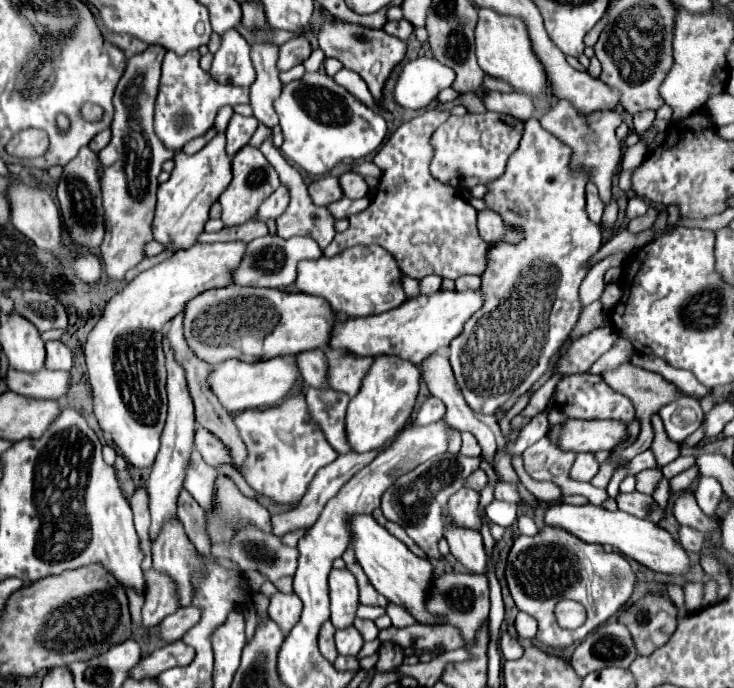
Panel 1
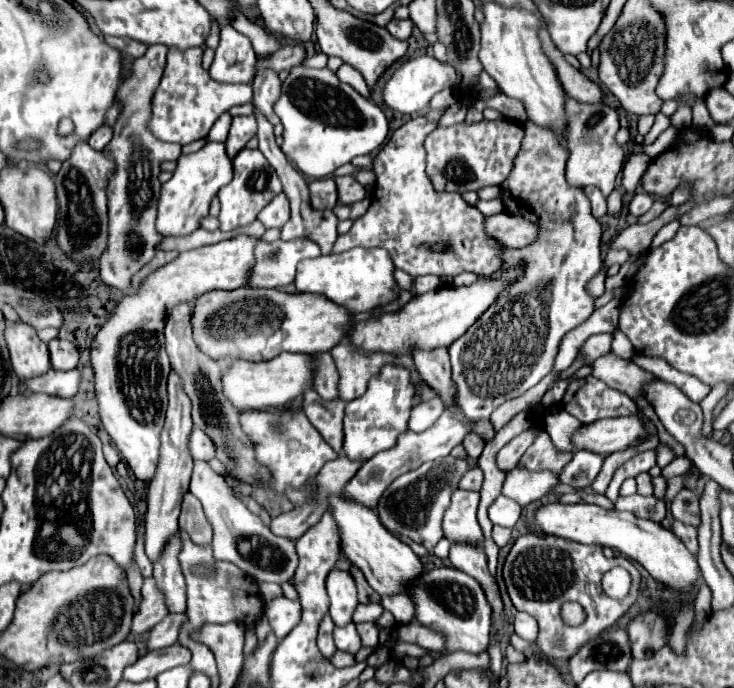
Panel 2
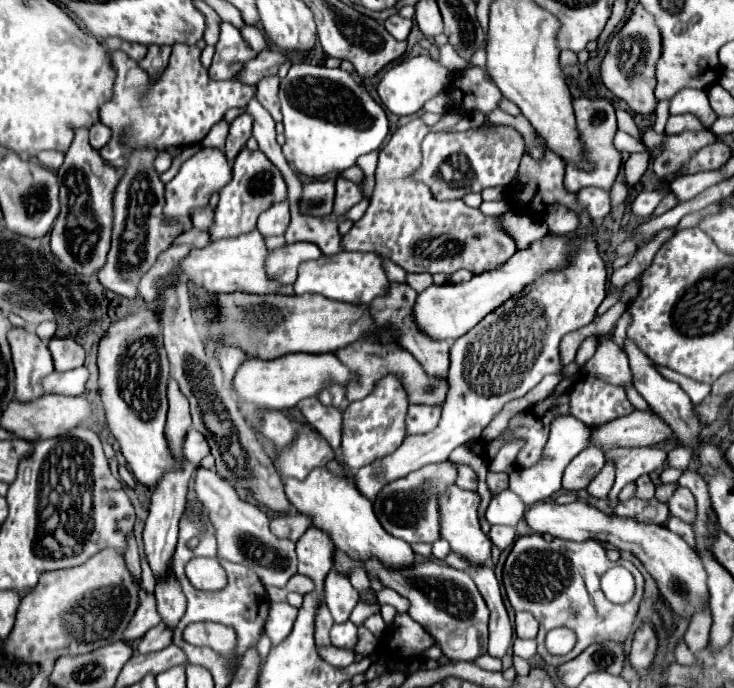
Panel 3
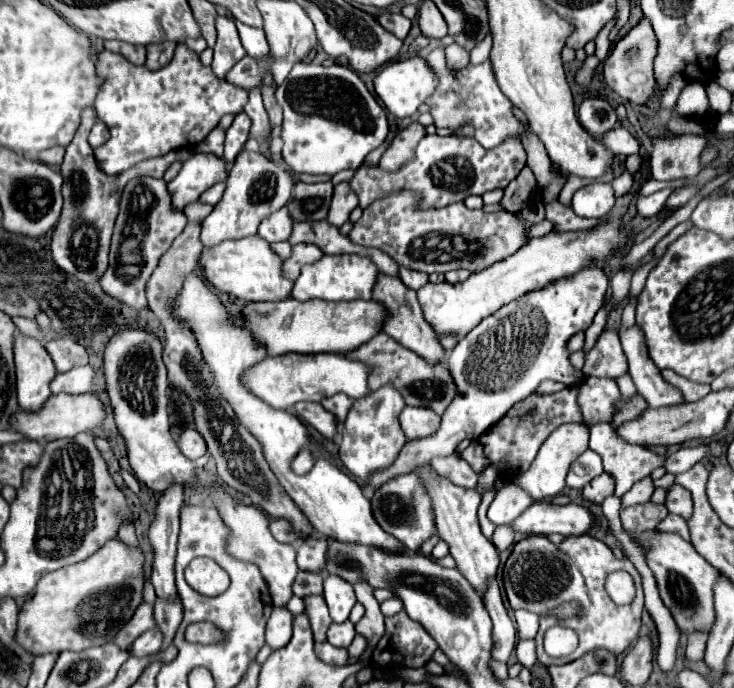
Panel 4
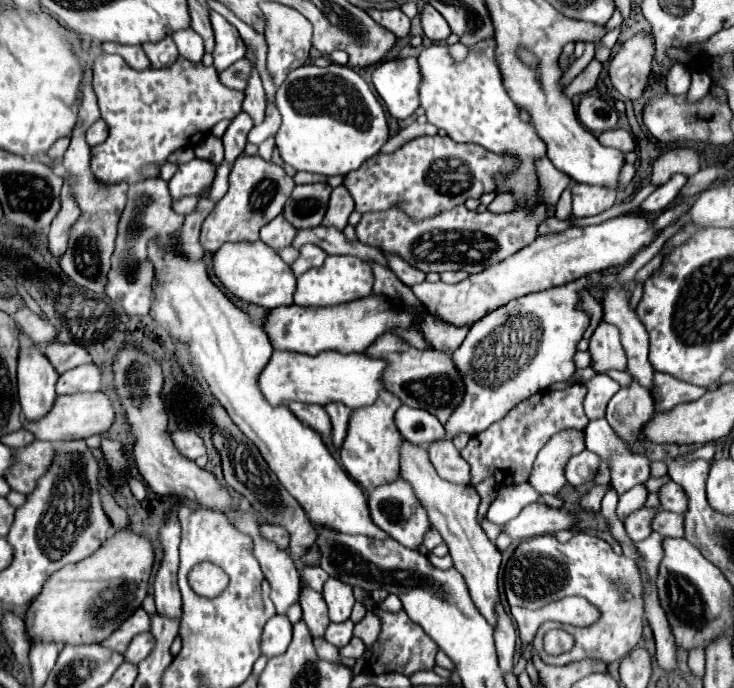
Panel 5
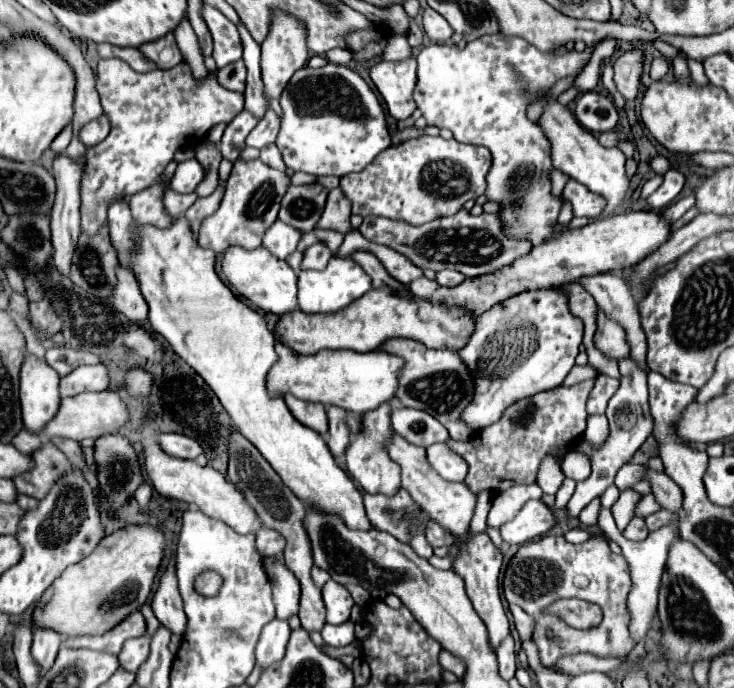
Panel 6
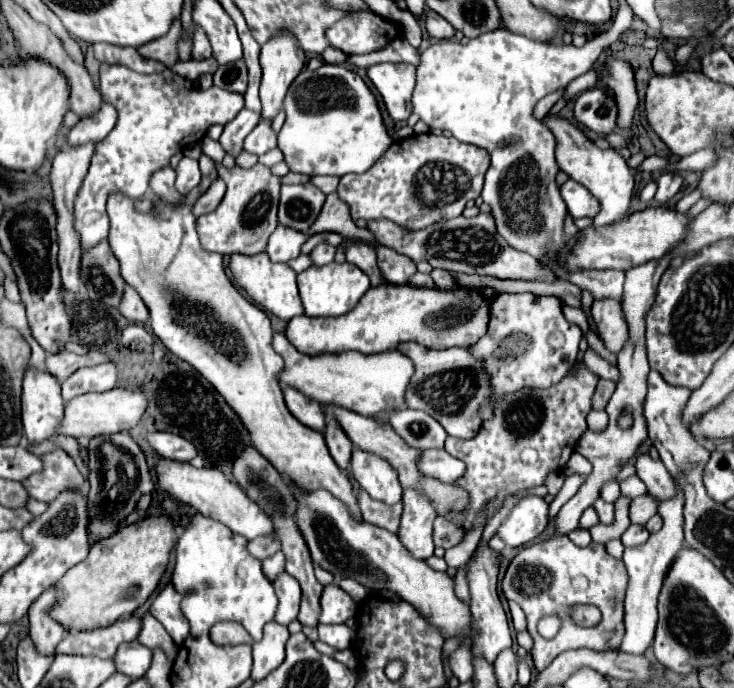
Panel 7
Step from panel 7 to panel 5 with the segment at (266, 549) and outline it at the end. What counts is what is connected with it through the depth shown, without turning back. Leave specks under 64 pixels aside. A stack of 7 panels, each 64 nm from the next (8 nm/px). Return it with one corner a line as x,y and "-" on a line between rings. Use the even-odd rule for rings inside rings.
262,524
260,526
260,534
268,540
268,542
274,542
278,548
286,548
288,546
288,532
280,526
272,526
272,524

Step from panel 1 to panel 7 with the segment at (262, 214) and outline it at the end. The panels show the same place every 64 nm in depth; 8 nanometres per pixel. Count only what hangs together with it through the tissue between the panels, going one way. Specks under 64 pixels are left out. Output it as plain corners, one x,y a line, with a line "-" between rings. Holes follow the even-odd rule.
278,224
274,234
268,240
266,254
270,256
272,262
290,262
300,256
300,248
306,242
306,234
296,232
292,228
284,228

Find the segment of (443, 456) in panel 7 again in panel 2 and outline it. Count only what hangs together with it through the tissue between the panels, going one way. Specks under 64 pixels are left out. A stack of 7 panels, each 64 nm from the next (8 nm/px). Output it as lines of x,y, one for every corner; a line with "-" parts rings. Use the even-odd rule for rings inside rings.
480,468
468,470
458,484
458,488
462,488
462,490
480,490
480,486
482,486
482,470

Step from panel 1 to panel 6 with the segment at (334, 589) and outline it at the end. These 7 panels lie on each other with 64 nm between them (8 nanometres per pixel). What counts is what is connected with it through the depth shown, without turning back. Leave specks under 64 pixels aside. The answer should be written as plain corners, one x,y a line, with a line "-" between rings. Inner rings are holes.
328,580
322,588
322,598
326,604
326,622
328,624
342,624
350,618
350,610
354,606
350,592
336,584
334,580

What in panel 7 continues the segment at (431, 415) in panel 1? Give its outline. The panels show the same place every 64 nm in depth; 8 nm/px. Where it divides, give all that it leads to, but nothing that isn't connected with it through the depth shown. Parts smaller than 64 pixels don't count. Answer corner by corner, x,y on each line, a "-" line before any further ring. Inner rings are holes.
404,408
400,412
392,412
388,422
400,434
400,438
416,450
444,448
444,440
448,436
446,430
422,410

